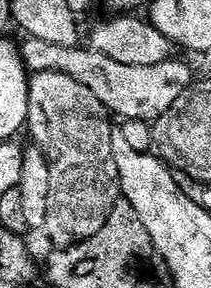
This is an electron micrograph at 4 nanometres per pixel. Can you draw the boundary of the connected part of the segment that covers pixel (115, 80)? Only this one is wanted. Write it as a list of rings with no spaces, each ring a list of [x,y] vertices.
[[[28,36],[25,44],[19,45],[20,57],[29,73],[62,72],[82,82],[102,102],[113,117],[125,120],[145,120],[155,122],[193,83],[194,75],[179,58],[166,62],[158,62],[158,66],[126,66],[123,62],[114,62],[114,58],[106,58],[106,54],[97,52],[91,47],[54,46],[50,42],[42,42],[42,38]]]

